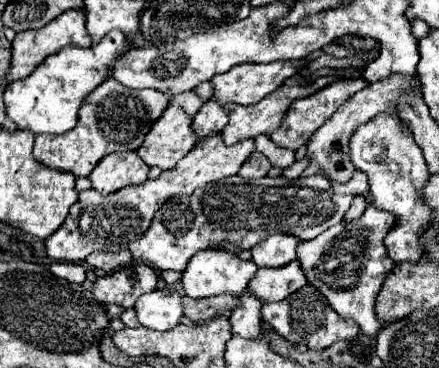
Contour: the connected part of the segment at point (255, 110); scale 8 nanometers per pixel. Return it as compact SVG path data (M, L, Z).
M290 77L290 81L288 83L284 83L284 87L278 87L272 95L266 95L260 103L256 103L256 105L248 105L248 107L242 107L242 105L234 105L234 103L230 103L230 105L226 105L226 113L228 113L228 125L222 129L222 139L224 139L224 143L226 145L234 145L234 143L238 143L238 141L244 141L244 139L254 139L254 137L258 137L258 135L270 135L278 125L280 125L280 119L284 117L284 113L288 111L288 107L290 107L290 103L292 103L292 99L300 99L300 97L308 97L308 95L312 95L312 93L316 93L316 91L320 91L322 87L326 87L326 85L330 85L332 81L336 81L334 77L318 77L318 79L314 79L308 87L306 85L302 85L302 81L300 81L300 77Z

